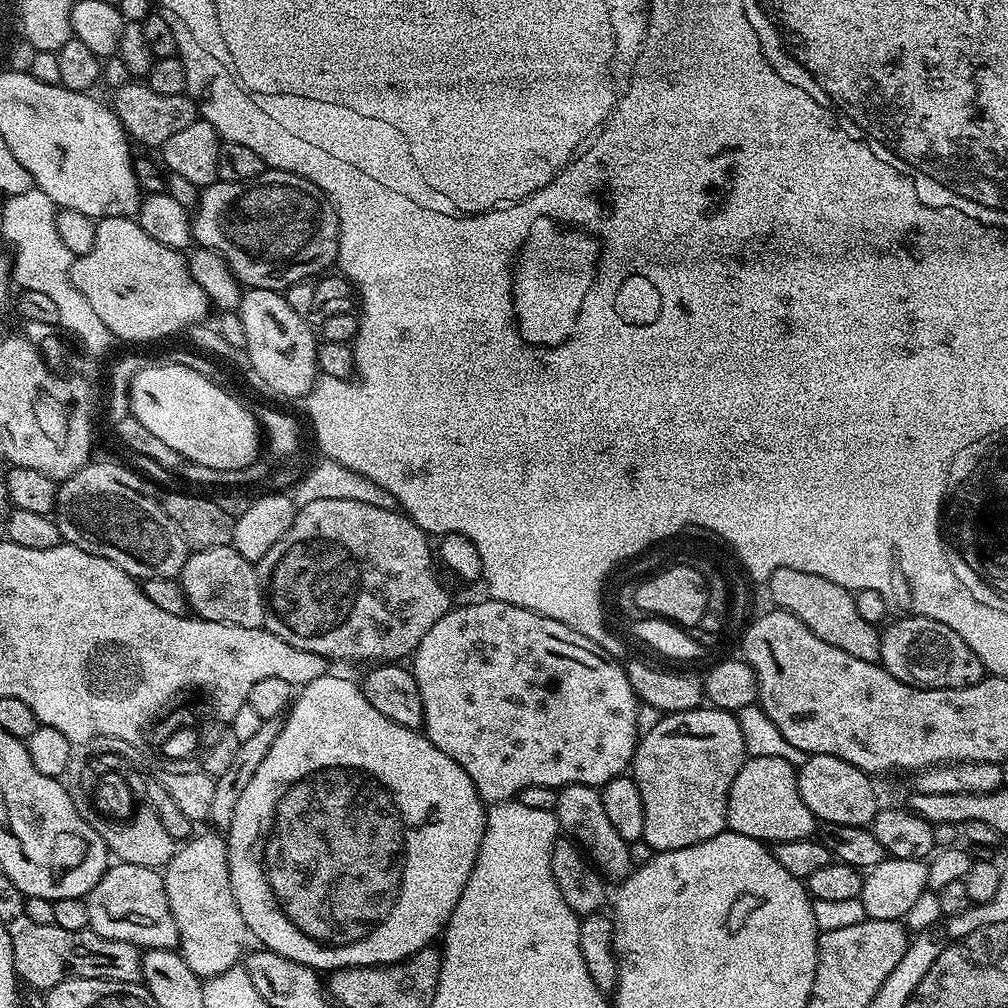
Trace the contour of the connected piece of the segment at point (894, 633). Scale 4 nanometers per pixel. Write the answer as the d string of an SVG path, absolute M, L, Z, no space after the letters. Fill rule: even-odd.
M904 614L901 617L901 620L894 621L893 619L885 623L880 632L878 663L894 678L922 688L961 688L962 686L974 686L979 680L984 679L986 673L978 654L974 654L974 650L970 650L970 646L966 646L966 642L962 642L962 638L958 638L958 634L950 630L950 626L925 616Z

